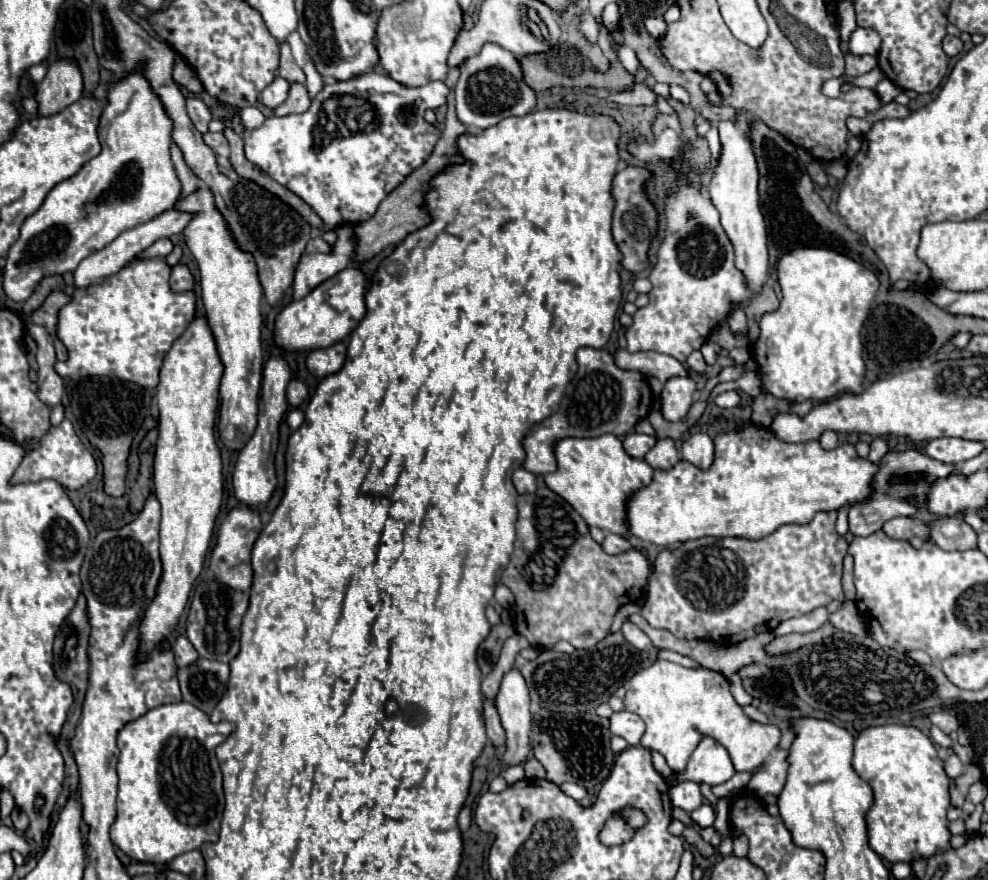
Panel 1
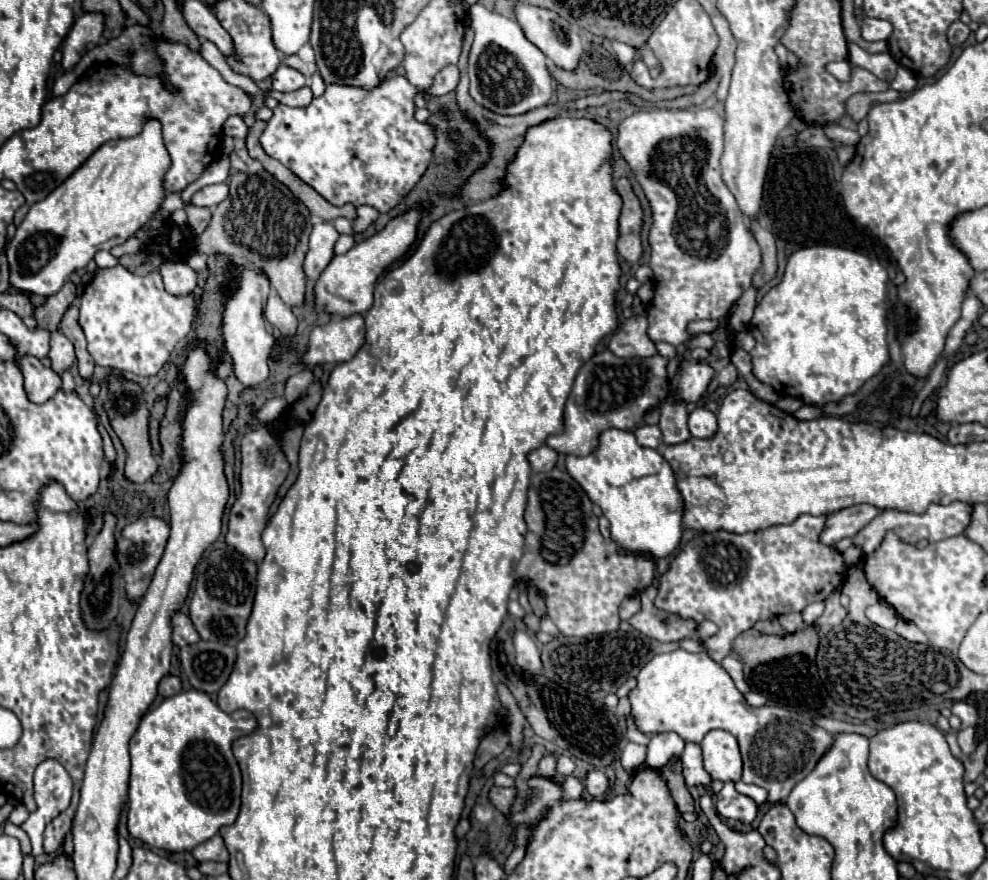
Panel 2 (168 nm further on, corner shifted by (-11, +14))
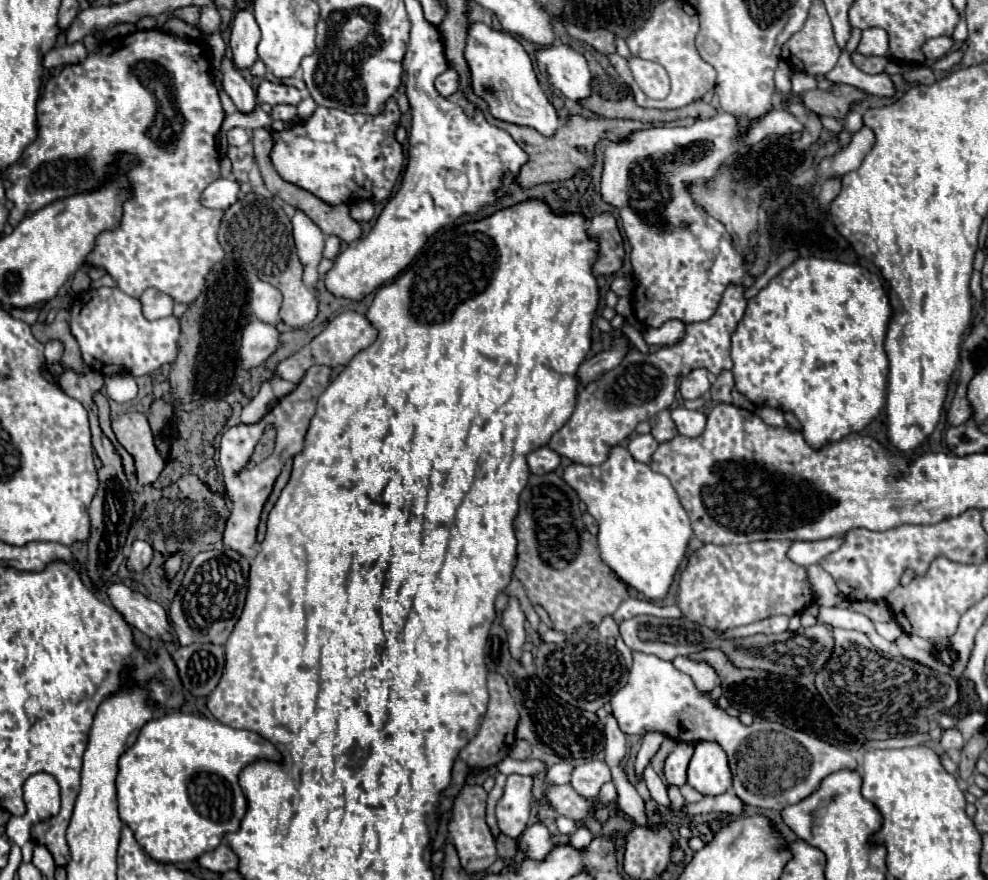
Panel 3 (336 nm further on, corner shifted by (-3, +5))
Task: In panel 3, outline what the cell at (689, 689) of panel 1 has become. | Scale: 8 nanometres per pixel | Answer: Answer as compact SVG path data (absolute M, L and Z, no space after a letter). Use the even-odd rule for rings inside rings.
M634 653L634 665L630 669L628 683L610 699L610 705L612 705L612 711L618 721L620 731L626 735L644 735L648 731L662 731L664 735L668 735L676 741L688 741L688 743L714 741L714 743L718 743L726 751L728 761L730 761L730 769L734 775L734 793L744 803L760 807L760 809L782 811L784 807L800 803L802 799L810 797L820 787L822 779L826 779L828 775L842 771L842 769L856 771L860 767L858 761L850 753L846 753L834 745L828 745L826 741L820 741L814 735L806 735L802 731L788 729L774 721L756 721L750 727L742 725L736 717L730 717L720 707L716 707L710 701L710 697L700 697L700 693L696 693L692 679L686 673L680 673L670 661L660 661L658 657L652 657L646 653Z

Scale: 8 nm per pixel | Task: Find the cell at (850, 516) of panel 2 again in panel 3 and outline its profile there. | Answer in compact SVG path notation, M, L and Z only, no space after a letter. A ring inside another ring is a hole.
M830 537L828 541L798 541L792 543L792 547L788 549L788 559L802 567L810 567L824 559L826 555L830 555L832 551L836 551L838 547L840 537Z

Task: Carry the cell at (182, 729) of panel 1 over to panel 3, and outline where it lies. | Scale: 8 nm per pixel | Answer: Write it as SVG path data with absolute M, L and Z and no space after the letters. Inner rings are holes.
M172 711L172 713L162 713L160 717L154 717L152 721L148 721L144 725L144 729L140 731L136 743L120 757L120 771L118 771L118 779L116 779L116 789L118 789L118 807L120 807L120 819L134 831L134 837L138 841L138 845L156 861L160 863L184 863L184 861L194 861L198 859L202 853L208 853L208 851L214 851L222 841L224 841L224 835L226 833L232 833L232 831L238 831L240 827L240 821L244 819L246 815L246 797L240 789L240 783L238 783L238 775L240 771L254 763L254 761L260 761L260 759L266 759L266 761L276 761L276 763L282 763L282 755L278 753L278 749L262 739L260 735L252 733L252 731L244 731L244 729L232 729L220 721L214 721L214 719L208 719L208 717L198 717L198 715L192 715L192 713L184 713L184 711Z

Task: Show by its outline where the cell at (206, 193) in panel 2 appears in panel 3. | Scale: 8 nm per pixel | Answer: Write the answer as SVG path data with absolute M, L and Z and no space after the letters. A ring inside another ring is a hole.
M220 177L212 185L208 185L208 189L204 189L202 201L204 201L204 207L210 207L210 209L228 209L238 201L238 195L240 195L238 181Z

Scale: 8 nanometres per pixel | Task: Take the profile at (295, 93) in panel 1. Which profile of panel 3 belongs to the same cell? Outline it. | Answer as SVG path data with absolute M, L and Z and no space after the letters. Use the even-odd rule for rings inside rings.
M274 105L270 111L272 119L280 121L294 121L296 119L296 107L294 105Z

